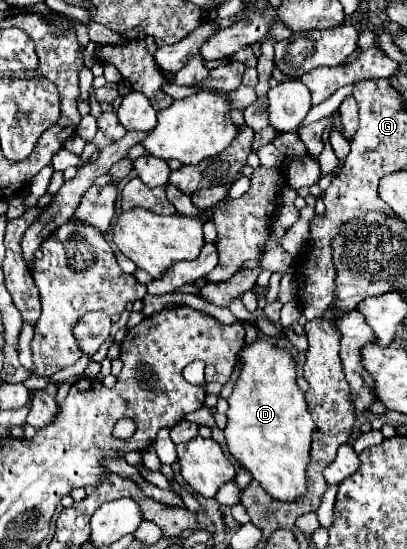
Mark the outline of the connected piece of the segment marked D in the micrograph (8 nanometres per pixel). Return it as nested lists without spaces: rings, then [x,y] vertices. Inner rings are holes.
[[[257,340],[251,346],[245,346],[239,352],[243,360],[241,374],[235,382],[233,394],[229,396],[229,412],[227,412],[227,428],[225,440],[229,454],[261,484],[261,488],[279,502],[297,502],[307,494],[307,468],[311,464],[311,434],[313,420],[307,410],[305,398],[295,382],[295,360],[287,350],[271,346],[267,340]]]

